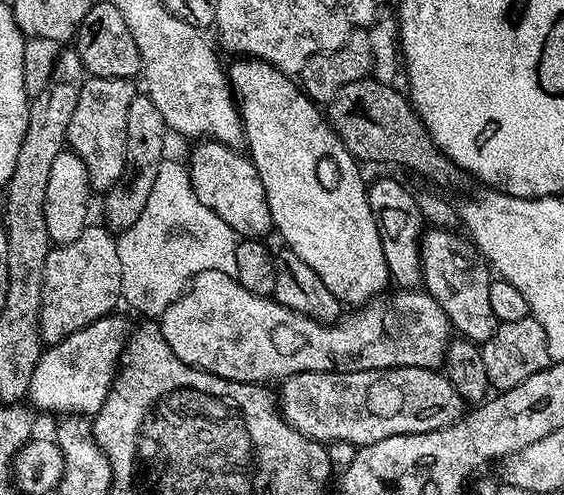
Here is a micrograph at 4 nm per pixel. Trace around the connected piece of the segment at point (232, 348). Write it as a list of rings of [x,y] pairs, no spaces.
[[[199,272],[188,283],[187,289],[189,291],[178,293],[177,299],[168,306],[165,311],[169,316],[160,316],[160,318],[167,318],[169,322],[159,322],[161,328],[161,335],[163,340],[167,340],[167,344],[171,348],[171,352],[175,352],[175,356],[179,356],[179,360],[183,360],[187,364],[197,366],[201,370],[211,372],[220,378],[226,378],[232,382],[252,382],[254,384],[269,384],[272,378],[277,380],[287,379],[297,373],[317,372],[323,373],[325,371],[337,371],[339,373],[359,372],[365,369],[387,369],[390,366],[414,366],[415,368],[437,370],[438,367],[444,363],[445,349],[448,348],[451,341],[451,327],[449,325],[449,318],[443,312],[443,308],[439,308],[439,304],[432,296],[424,289],[417,288],[401,288],[390,296],[386,302],[382,300],[374,300],[360,308],[354,309],[353,314],[342,317],[339,324],[322,324],[315,321],[313,318],[307,318],[295,312],[291,308],[287,308],[283,304],[279,304],[273,298],[260,298],[251,292],[247,292],[247,288],[243,288],[243,284],[237,282],[236,277],[232,274],[224,274],[223,272]]]

